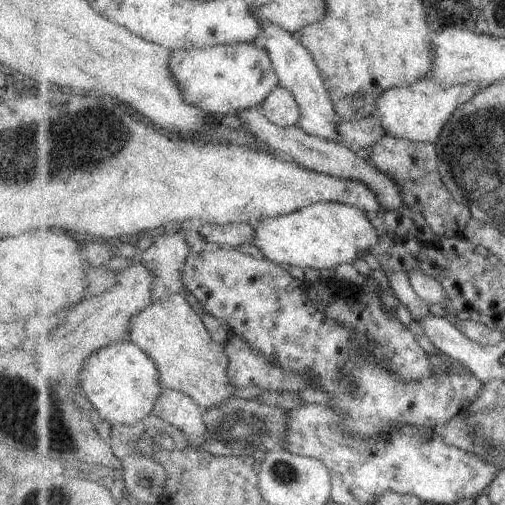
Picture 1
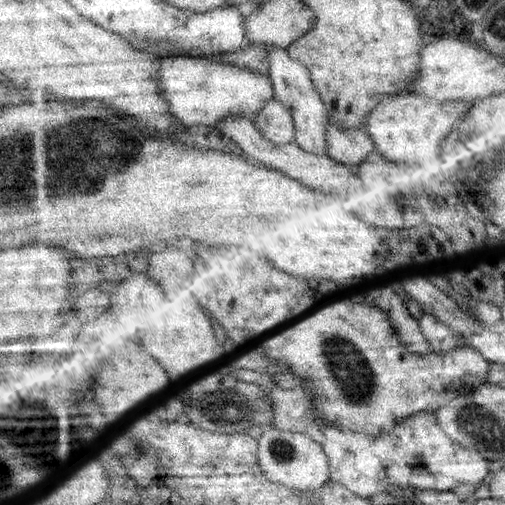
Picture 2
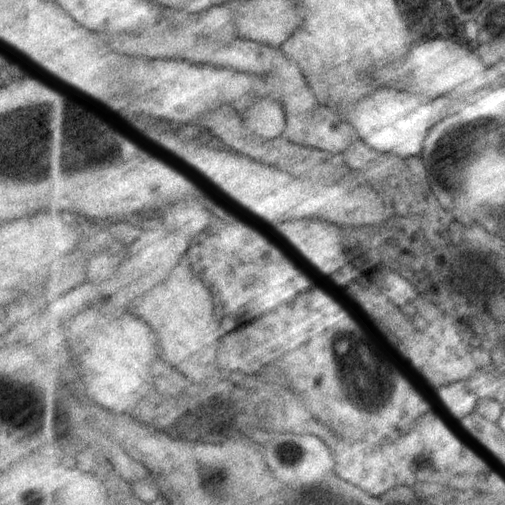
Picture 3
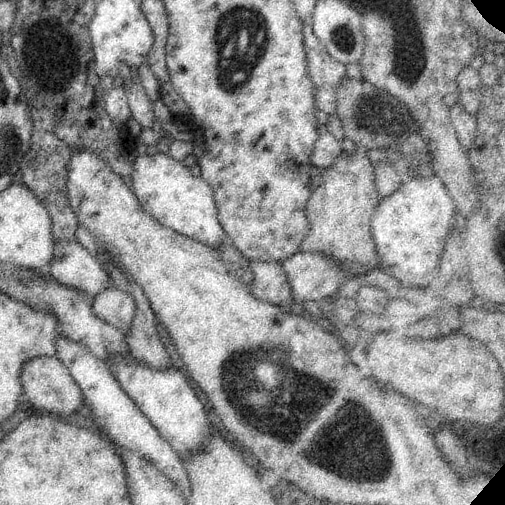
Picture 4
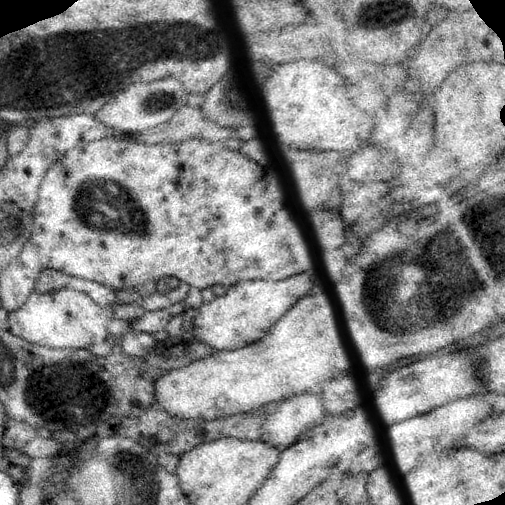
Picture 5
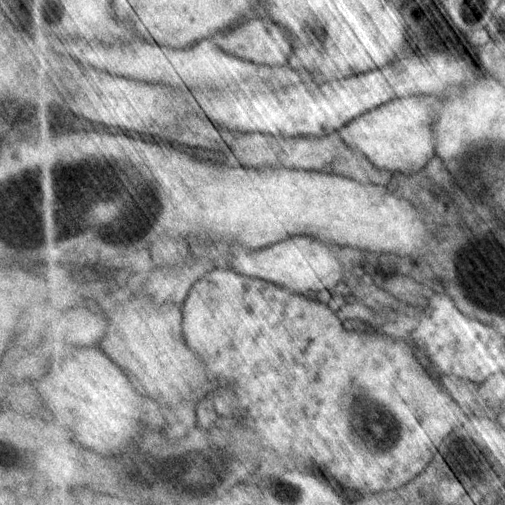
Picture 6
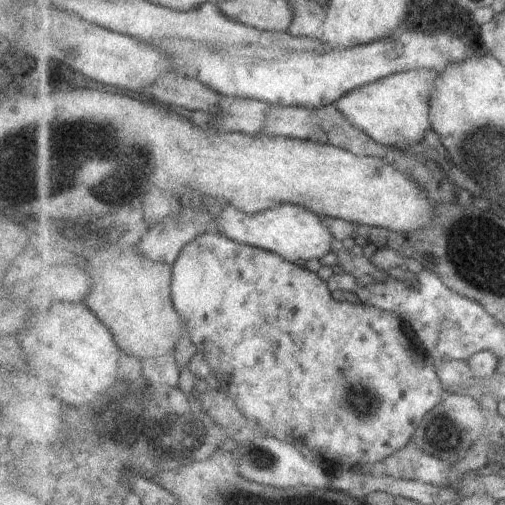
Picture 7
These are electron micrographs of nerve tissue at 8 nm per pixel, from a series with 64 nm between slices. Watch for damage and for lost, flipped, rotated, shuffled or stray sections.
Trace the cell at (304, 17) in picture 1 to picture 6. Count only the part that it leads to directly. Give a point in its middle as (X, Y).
(261, 40)

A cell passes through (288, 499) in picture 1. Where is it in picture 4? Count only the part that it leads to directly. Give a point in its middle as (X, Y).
(337, 25)

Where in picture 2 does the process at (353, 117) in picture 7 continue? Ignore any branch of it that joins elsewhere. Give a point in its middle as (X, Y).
(411, 128)

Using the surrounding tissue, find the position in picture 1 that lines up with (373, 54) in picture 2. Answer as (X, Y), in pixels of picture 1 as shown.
(376, 40)

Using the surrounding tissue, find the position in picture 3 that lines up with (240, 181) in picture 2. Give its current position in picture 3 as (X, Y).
(227, 179)

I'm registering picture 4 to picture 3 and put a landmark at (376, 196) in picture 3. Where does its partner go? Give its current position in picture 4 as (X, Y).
(76, 178)

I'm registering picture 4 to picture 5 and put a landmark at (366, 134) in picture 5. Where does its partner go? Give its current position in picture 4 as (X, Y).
(404, 288)

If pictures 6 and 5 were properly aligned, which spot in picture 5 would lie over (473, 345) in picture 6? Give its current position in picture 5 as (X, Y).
(54, 325)

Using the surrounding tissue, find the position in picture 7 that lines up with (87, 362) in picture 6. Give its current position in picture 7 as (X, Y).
(73, 319)

